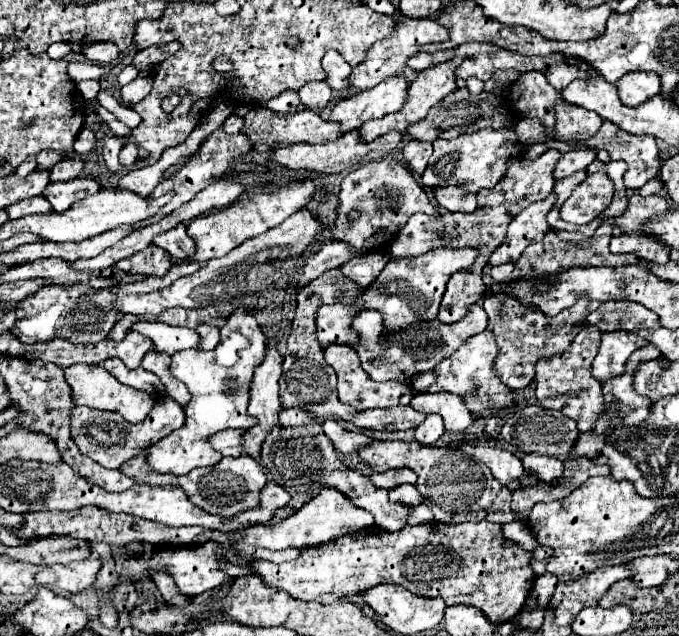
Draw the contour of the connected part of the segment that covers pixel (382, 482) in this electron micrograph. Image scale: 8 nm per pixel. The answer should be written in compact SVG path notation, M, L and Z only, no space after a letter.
M399 469L399 471L383 471L383 473L373 473L373 475L369 475L369 479L371 479L371 483L375 485L375 487L383 487L383 489L391 489L391 487L395 487L395 485L401 485L401 483L411 483L411 485L415 485L417 483L417 475L415 475L415 471L407 471L407 469Z

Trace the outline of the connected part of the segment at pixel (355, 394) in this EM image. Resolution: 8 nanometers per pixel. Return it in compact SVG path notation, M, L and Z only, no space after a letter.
M327 345L325 347L325 361L335 369L337 373L337 393L339 399L347 405L353 405L357 409L373 409L373 407L393 407L399 403L399 397L407 391L411 391L411 379L407 381L387 381L387 383L377 383L371 381L369 375L363 371L357 351L351 345Z

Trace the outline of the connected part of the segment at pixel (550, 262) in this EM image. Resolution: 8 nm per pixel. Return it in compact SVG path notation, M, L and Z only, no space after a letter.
M605 217L605 219L601 221L601 225L597 227L597 231L595 231L593 237L589 237L589 239L581 239L581 237L575 239L575 233L549 229L547 235L545 235L539 243L533 243L533 245L525 247L525 251L521 253L521 257L519 257L517 261L491 267L491 277L493 277L495 281L513 281L513 279L523 279L523 277L539 277L541 273L565 271L565 269L571 269L571 267L643 265L643 261L641 261L641 259L635 259L635 255L611 255L611 251L609 251L611 229L613 229L613 225L611 225L611 219L609 219L609 217Z

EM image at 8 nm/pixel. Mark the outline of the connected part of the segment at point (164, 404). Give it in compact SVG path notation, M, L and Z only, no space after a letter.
M171 397L159 399L155 403L155 407L151 409L151 415L147 415L147 419L137 425L125 421L121 415L115 415L111 411L75 407L75 413L71 419L71 437L75 439L75 443L83 455L91 457L93 461L103 465L105 469L119 469L125 461L143 453L149 445L167 437L171 431L181 429L183 423L185 423L183 407Z

